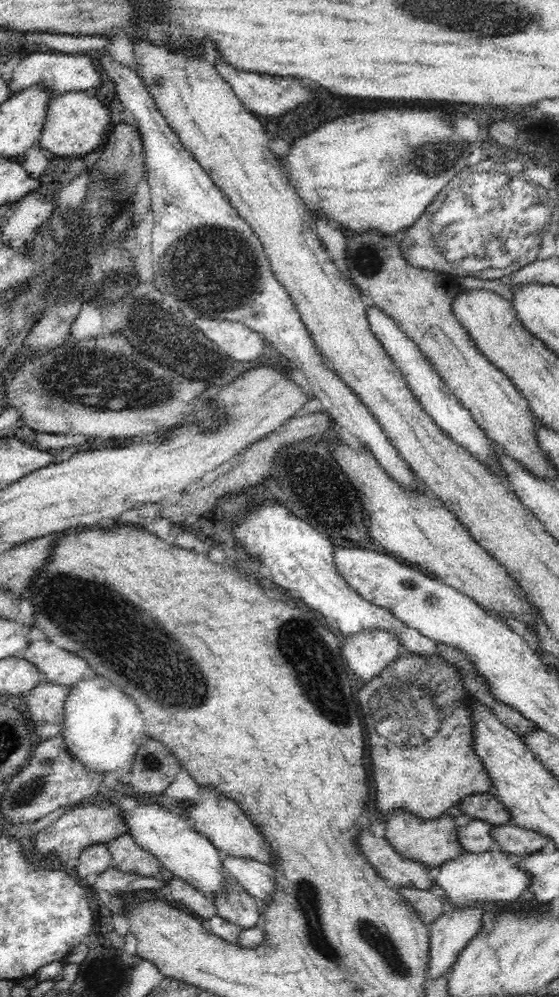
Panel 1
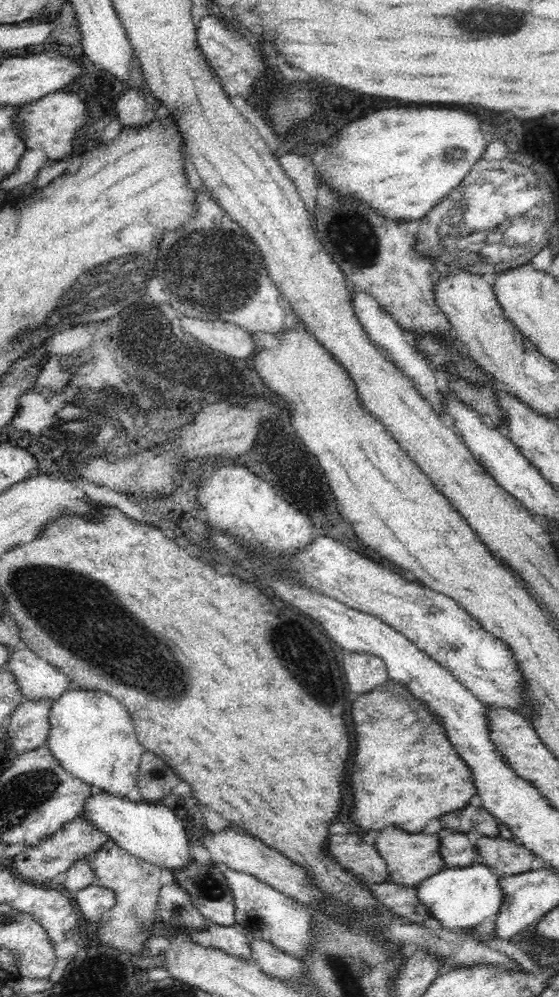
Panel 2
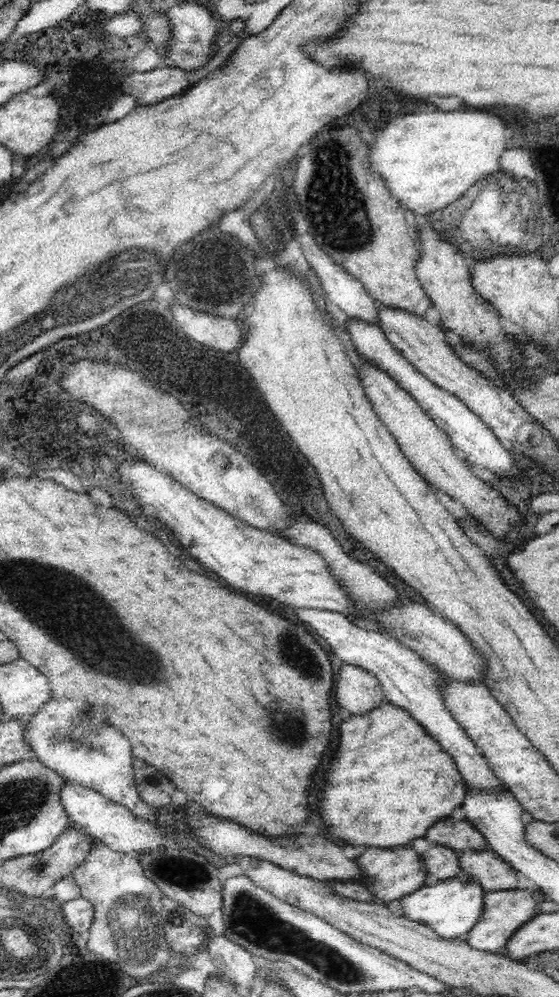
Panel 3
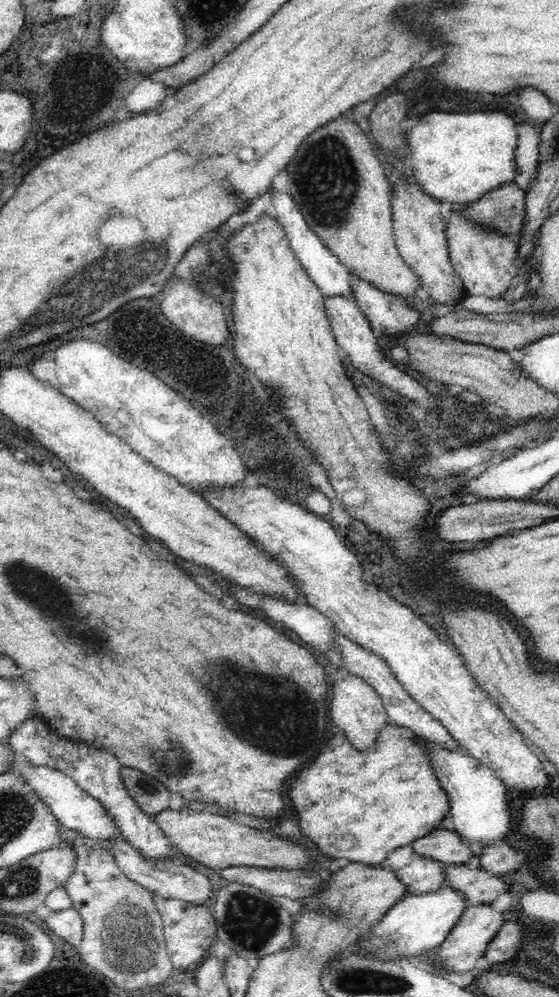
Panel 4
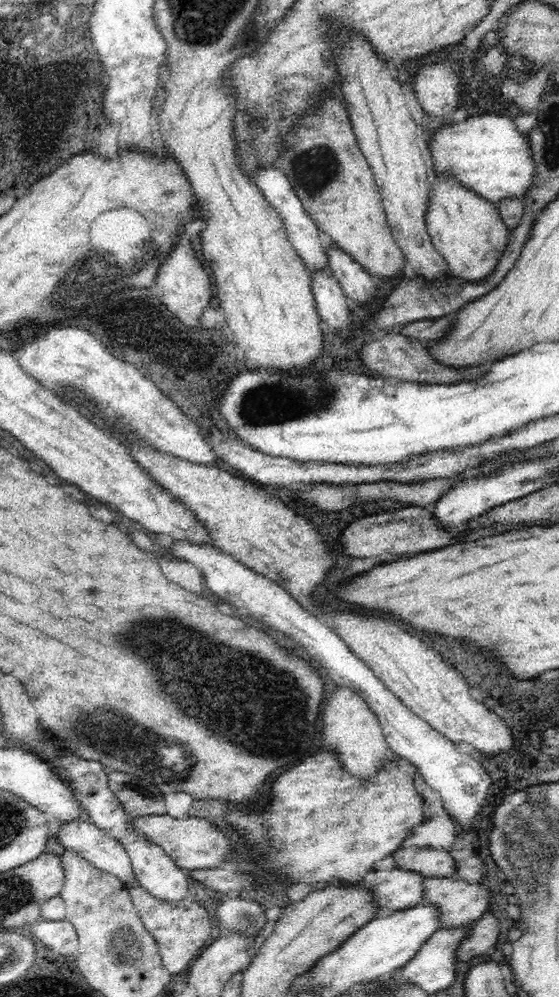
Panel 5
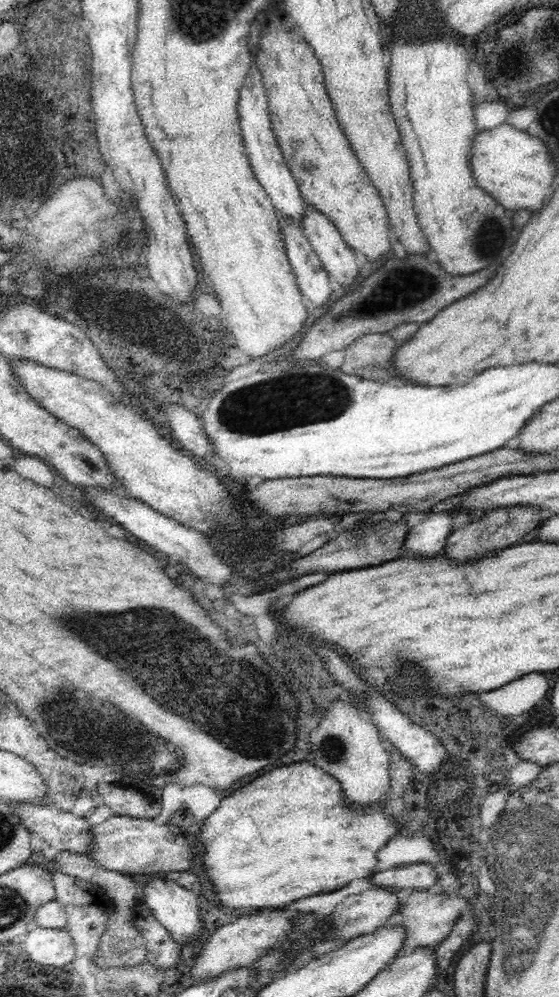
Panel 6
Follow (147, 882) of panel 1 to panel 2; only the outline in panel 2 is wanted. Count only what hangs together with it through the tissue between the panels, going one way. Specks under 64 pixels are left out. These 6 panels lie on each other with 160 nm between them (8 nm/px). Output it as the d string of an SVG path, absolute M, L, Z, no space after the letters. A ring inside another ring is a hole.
M97 884L77 890L74 895L80 912L88 922L102 921L116 902L113 890Z

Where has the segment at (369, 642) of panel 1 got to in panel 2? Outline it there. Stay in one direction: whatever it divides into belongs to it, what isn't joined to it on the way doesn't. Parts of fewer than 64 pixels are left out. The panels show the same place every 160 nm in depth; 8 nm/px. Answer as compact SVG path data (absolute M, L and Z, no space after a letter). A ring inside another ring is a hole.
M341 653L340 660L344 662L346 692L352 692L353 697L372 692L388 678L388 666L376 653Z

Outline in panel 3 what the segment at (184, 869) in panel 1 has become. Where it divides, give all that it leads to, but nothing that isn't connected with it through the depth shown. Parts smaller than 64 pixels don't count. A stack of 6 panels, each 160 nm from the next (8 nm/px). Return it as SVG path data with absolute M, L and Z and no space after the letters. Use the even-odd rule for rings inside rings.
M67 783L60 790L60 795L72 826L83 829L83 832L94 836L96 841L107 844L112 850L135 857L144 852L164 849L162 846L162 840L166 838L164 830L160 826L140 822L142 817L136 817L126 805L116 804L115 801L108 800L106 796L91 788L73 783Z

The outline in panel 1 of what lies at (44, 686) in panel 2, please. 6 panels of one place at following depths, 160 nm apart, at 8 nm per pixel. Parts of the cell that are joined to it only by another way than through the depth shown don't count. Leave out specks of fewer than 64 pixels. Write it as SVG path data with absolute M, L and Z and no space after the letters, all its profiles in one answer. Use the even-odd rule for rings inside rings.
M46 640L31 642L24 651L18 652L15 656L18 658L29 658L32 663L38 665L36 669L44 674L42 676L43 680L45 682L51 682L52 684L63 684L64 686L73 687L77 681L95 675L94 670L86 664L86 660L64 649L58 648Z

